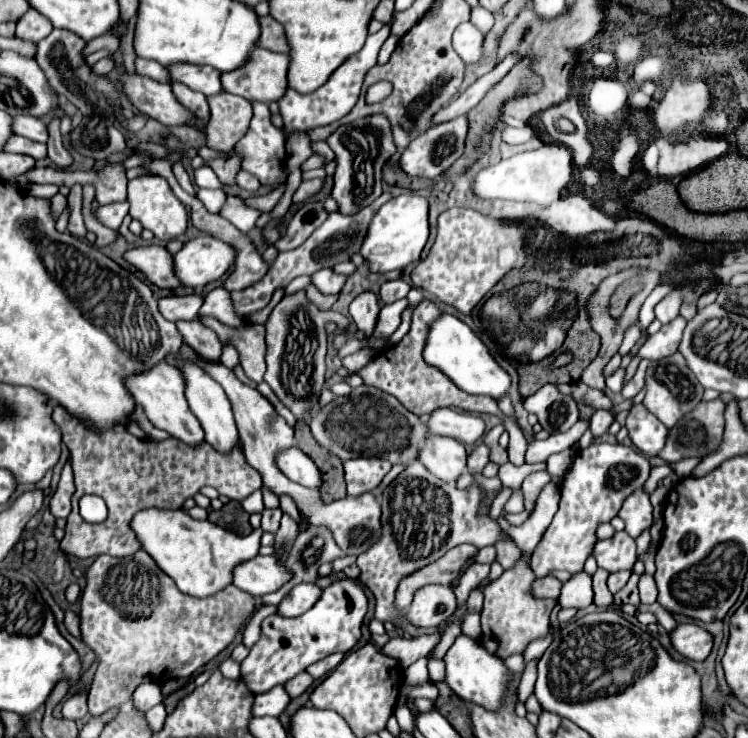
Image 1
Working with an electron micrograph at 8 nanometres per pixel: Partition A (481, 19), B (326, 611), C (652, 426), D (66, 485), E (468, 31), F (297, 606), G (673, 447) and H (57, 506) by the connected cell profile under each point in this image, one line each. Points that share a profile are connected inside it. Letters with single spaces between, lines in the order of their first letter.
A
B
C
D H
E
F
G

